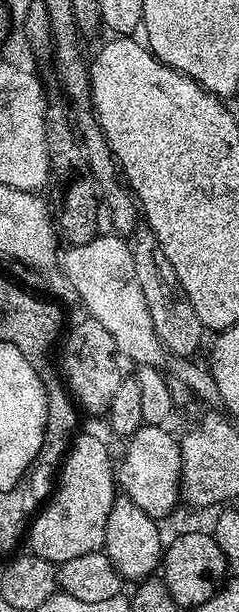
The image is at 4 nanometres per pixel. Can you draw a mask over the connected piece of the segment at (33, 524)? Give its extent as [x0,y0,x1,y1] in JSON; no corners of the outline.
[28,434,119,565]

